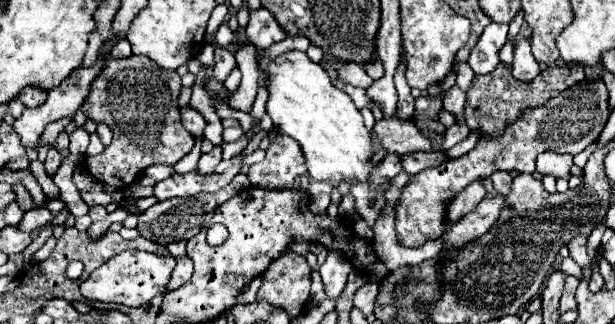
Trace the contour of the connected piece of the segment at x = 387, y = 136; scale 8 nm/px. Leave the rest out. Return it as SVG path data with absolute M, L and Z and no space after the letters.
M382 118L374 126L376 136L388 152L412 154L412 152L430 152L434 150L432 138L416 128L412 120L400 118Z

